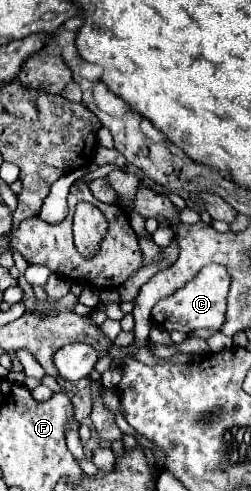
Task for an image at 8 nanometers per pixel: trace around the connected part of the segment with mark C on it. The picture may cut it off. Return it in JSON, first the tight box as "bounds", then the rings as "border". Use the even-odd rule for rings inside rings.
{"bounds":[152,266,228,334],"border":[[[206,266],[200,270],[200,274],[188,282],[184,288],[176,290],[172,296],[160,300],[152,308],[152,320],[164,328],[164,330],[180,330],[184,334],[208,328],[208,330],[220,330],[224,324],[226,314],[226,294],[228,294],[228,272],[222,266]]]}

